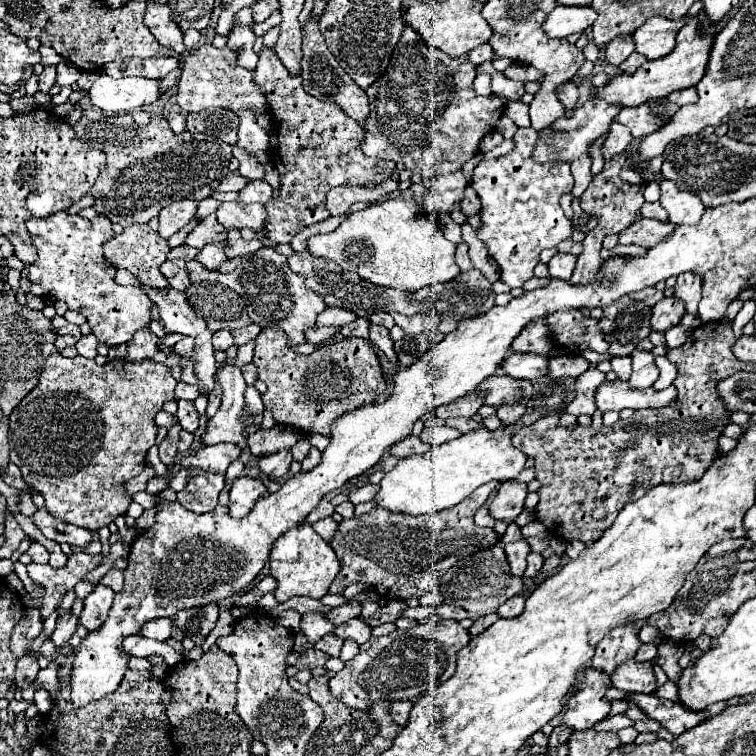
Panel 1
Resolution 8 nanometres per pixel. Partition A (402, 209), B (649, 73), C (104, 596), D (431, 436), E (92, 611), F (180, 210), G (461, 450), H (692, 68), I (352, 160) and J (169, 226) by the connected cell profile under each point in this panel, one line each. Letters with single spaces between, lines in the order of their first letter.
A
B H
C E
D
F J
G
I

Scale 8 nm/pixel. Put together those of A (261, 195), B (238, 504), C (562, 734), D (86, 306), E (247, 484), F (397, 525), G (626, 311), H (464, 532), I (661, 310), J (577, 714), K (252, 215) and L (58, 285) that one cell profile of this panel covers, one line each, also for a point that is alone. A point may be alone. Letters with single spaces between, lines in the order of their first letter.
A
B E
C
D L
F H
G
I
J
K

